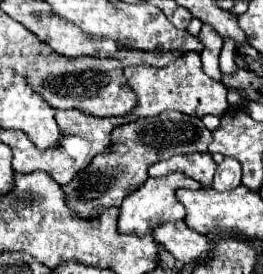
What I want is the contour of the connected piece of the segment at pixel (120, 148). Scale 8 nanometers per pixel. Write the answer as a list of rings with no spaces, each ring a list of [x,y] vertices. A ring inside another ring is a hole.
[[[165,111],[153,119],[115,127],[111,133],[109,149],[93,159],[93,163],[81,171],[81,175],[75,175],[71,183],[61,187],[65,193],[65,203],[73,213],[85,217],[97,217],[111,207],[121,207],[121,201],[147,181],[149,165],[179,153],[207,153],[211,141],[213,135],[199,117],[191,117],[179,111]]]

